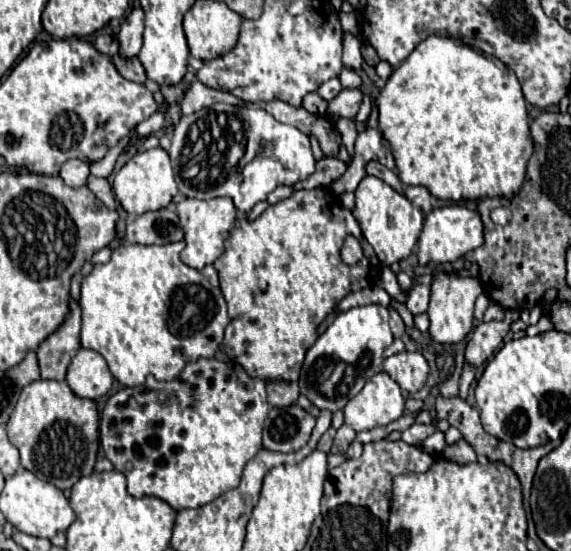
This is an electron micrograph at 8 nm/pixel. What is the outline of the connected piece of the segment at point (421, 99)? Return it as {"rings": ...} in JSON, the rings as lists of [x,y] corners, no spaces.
{"rings":[[[428,36],[402,66],[392,72],[376,102],[380,114],[378,126],[382,136],[390,142],[402,184],[426,186],[430,194],[440,200],[514,196],[520,190],[534,148],[526,100],[512,68],[496,60],[496,56],[482,54],[458,38]]]}

